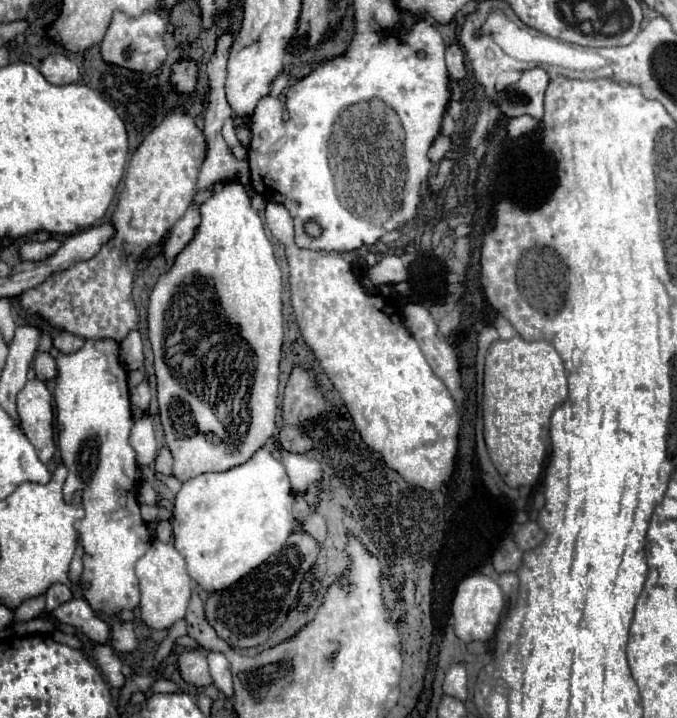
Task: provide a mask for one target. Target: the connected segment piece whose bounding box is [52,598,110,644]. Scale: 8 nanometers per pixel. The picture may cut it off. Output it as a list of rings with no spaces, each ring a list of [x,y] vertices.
[[[72,598],[70,602],[62,604],[62,608],[56,608],[52,616],[64,624],[74,626],[82,634],[86,634],[92,642],[106,644],[110,640],[110,626],[104,622],[84,598]]]

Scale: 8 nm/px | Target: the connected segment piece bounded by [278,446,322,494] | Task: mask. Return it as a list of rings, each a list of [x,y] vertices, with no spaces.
[[[278,446],[278,452],[282,454],[282,464],[286,466],[294,492],[302,494],[308,488],[308,484],[318,480],[318,472],[322,472],[322,470],[318,468],[318,464],[314,464],[314,460],[308,460],[308,456],[304,456],[304,454],[288,452],[280,446]]]

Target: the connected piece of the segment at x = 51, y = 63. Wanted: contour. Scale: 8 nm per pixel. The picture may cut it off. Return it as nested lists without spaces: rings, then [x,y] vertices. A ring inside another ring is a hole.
[[[50,54],[40,64],[42,76],[52,84],[72,84],[78,82],[78,66],[64,54]]]

